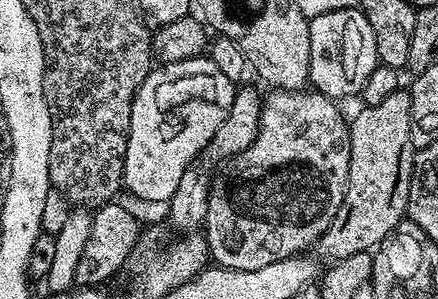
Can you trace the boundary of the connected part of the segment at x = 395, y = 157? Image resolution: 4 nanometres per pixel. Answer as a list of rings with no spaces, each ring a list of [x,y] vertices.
[[[400,87],[387,99],[376,105],[361,108],[359,114],[349,121],[351,130],[351,146],[349,147],[349,175],[341,207],[322,233],[317,242],[318,256],[328,257],[328,262],[334,263],[341,259],[349,259],[349,255],[371,253],[383,244],[383,240],[399,227],[400,221],[407,217],[407,200],[409,199],[409,183],[411,172],[415,166],[417,152],[413,139],[409,135],[411,126],[411,95],[406,88]]]

